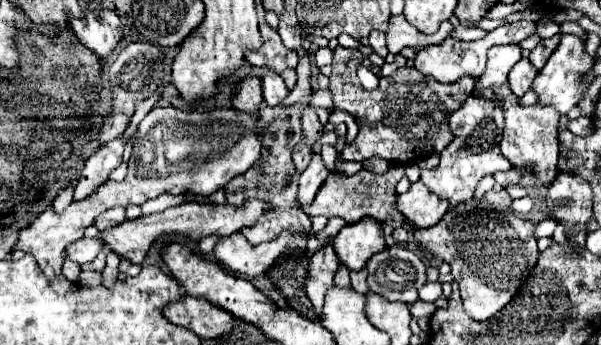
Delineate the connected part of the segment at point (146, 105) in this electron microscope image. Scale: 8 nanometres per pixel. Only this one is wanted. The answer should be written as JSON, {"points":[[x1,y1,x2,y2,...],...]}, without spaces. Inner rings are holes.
{"points":[[160,86,160,88,158,88,158,92,156,92,154,96,150,96,150,100,144,100,144,102,136,104,136,110,134,115,132,116,131,123,123,135,124,144,127,144,133,134,137,131,140,122,148,113,148,110,150,110,150,108,152,108,152,106,154,106,154,104,158,102,158,98,160,98,162,90,164,90,164,86]]}

